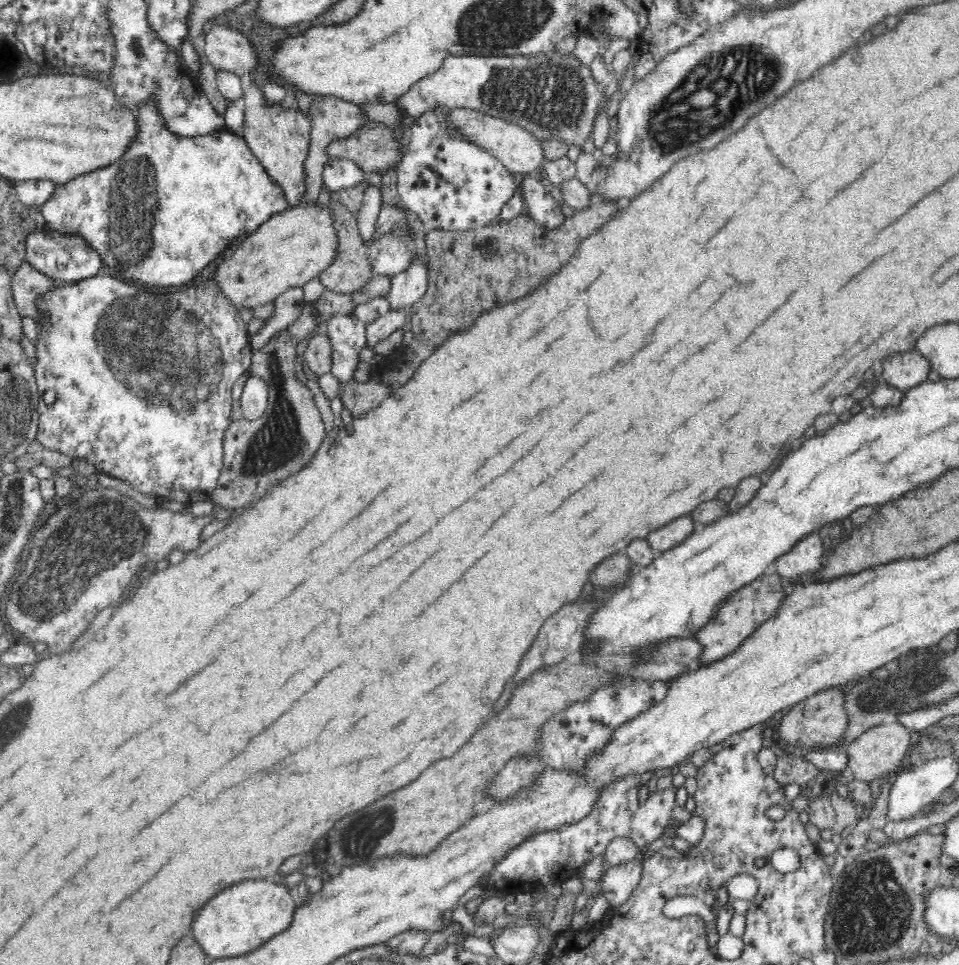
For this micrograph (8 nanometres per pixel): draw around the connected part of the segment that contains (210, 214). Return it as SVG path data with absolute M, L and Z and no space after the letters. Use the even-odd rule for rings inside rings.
M144 104L140 108L140 112L135 115L135 127L136 134L132 135L132 140L126 144L126 148L124 148L124 152L120 153L118 160L114 160L108 166L102 166L98 170L76 176L74 180L68 180L68 182L59 185L52 197L41 208L46 220L45 224L48 227L54 227L60 229L60 231L82 233L82 236L86 237L94 245L94 249L98 251L102 263L108 265L116 275L118 274L118 279L132 278L132 280L140 280L139 283L144 286L155 285L164 286L164 288L186 284L188 280L195 278L196 274L202 272L207 265L214 261L220 252L228 251L227 246L232 240L244 238L244 236L258 229L260 225L263 225L270 217L278 213L284 213L292 207L282 185L266 171L263 164L251 152L241 134L238 135L230 130L221 129L219 132L195 138L176 138L164 129L164 125L161 124L161 120L149 104Z

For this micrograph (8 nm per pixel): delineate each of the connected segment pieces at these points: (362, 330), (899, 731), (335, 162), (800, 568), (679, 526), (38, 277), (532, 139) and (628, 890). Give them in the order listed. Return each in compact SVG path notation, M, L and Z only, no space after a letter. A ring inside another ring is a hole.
M356 314L334 316L325 330L332 335L334 341L332 373L340 382L352 382L360 366L360 354L368 347L366 325Z
M900 720L868 727L868 730L842 747L848 758L846 773L872 783L876 778L899 771L901 760L907 755L909 746L910 729Z
M336 156L329 158L323 170L325 188L330 192L338 192L354 186L360 179L365 178L354 162Z
M818 530L808 531L802 535L792 546L781 554L774 562L772 570L778 572L783 580L792 580L796 575L804 571L813 571L820 568L820 560L822 560L822 540L818 534Z
M689 514L678 516L670 522L648 532L648 542L658 551L663 552L679 545L697 528Z
M26 256L21 260L20 266L13 268L11 291L21 318L30 317L35 322L38 320L36 310L34 310L34 298L38 292L44 292L54 282L47 275L38 271Z
M466 107L452 109L452 121L462 125L463 130L469 136L469 140L488 148L499 160L502 160L502 163L515 176L536 173L536 169L547 159L547 152L545 152L544 141L541 136L531 132L524 125L518 125L516 122L488 114L482 110Z
M635 859L621 865L605 865L598 880L598 892L610 905L626 902L639 880L640 867Z

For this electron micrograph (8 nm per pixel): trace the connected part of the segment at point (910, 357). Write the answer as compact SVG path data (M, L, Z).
M916 350L892 354L882 362L882 368L888 383L905 391L924 382L930 372L928 359Z

